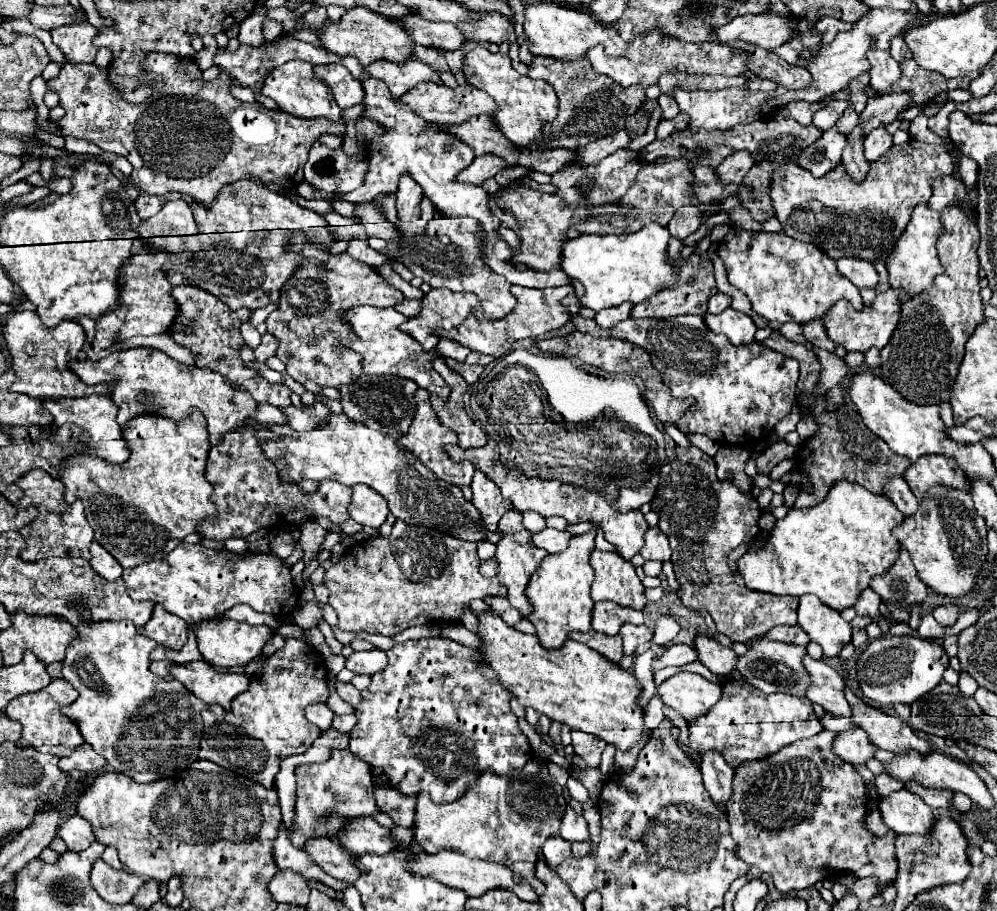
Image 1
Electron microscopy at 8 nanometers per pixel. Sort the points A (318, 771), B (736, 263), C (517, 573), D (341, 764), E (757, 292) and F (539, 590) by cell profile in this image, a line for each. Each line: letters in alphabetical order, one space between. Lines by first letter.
A D
B E
C
F

